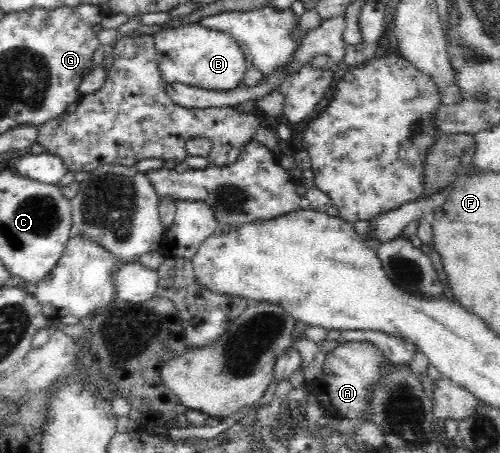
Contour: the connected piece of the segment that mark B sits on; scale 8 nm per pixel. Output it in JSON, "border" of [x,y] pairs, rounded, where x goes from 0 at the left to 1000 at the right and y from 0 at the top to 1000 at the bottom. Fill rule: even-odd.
{"border":[[[384,51],[312,62],[304,82],[314,148],[328,183],[364,183],[426,201],[462,201],[484,190],[494,132],[466,79]]]}

